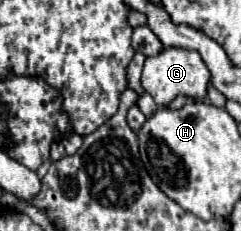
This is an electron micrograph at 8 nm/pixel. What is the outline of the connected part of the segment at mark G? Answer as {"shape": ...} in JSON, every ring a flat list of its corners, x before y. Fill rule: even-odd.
{"shape":[[170,46,170,48,164,48,160,54,146,58,144,62,142,88,154,98,158,106,170,104,178,94,186,94,188,98,194,98,194,100,204,100,208,84,210,84,210,72,206,70,206,64,202,62,196,50]]}

